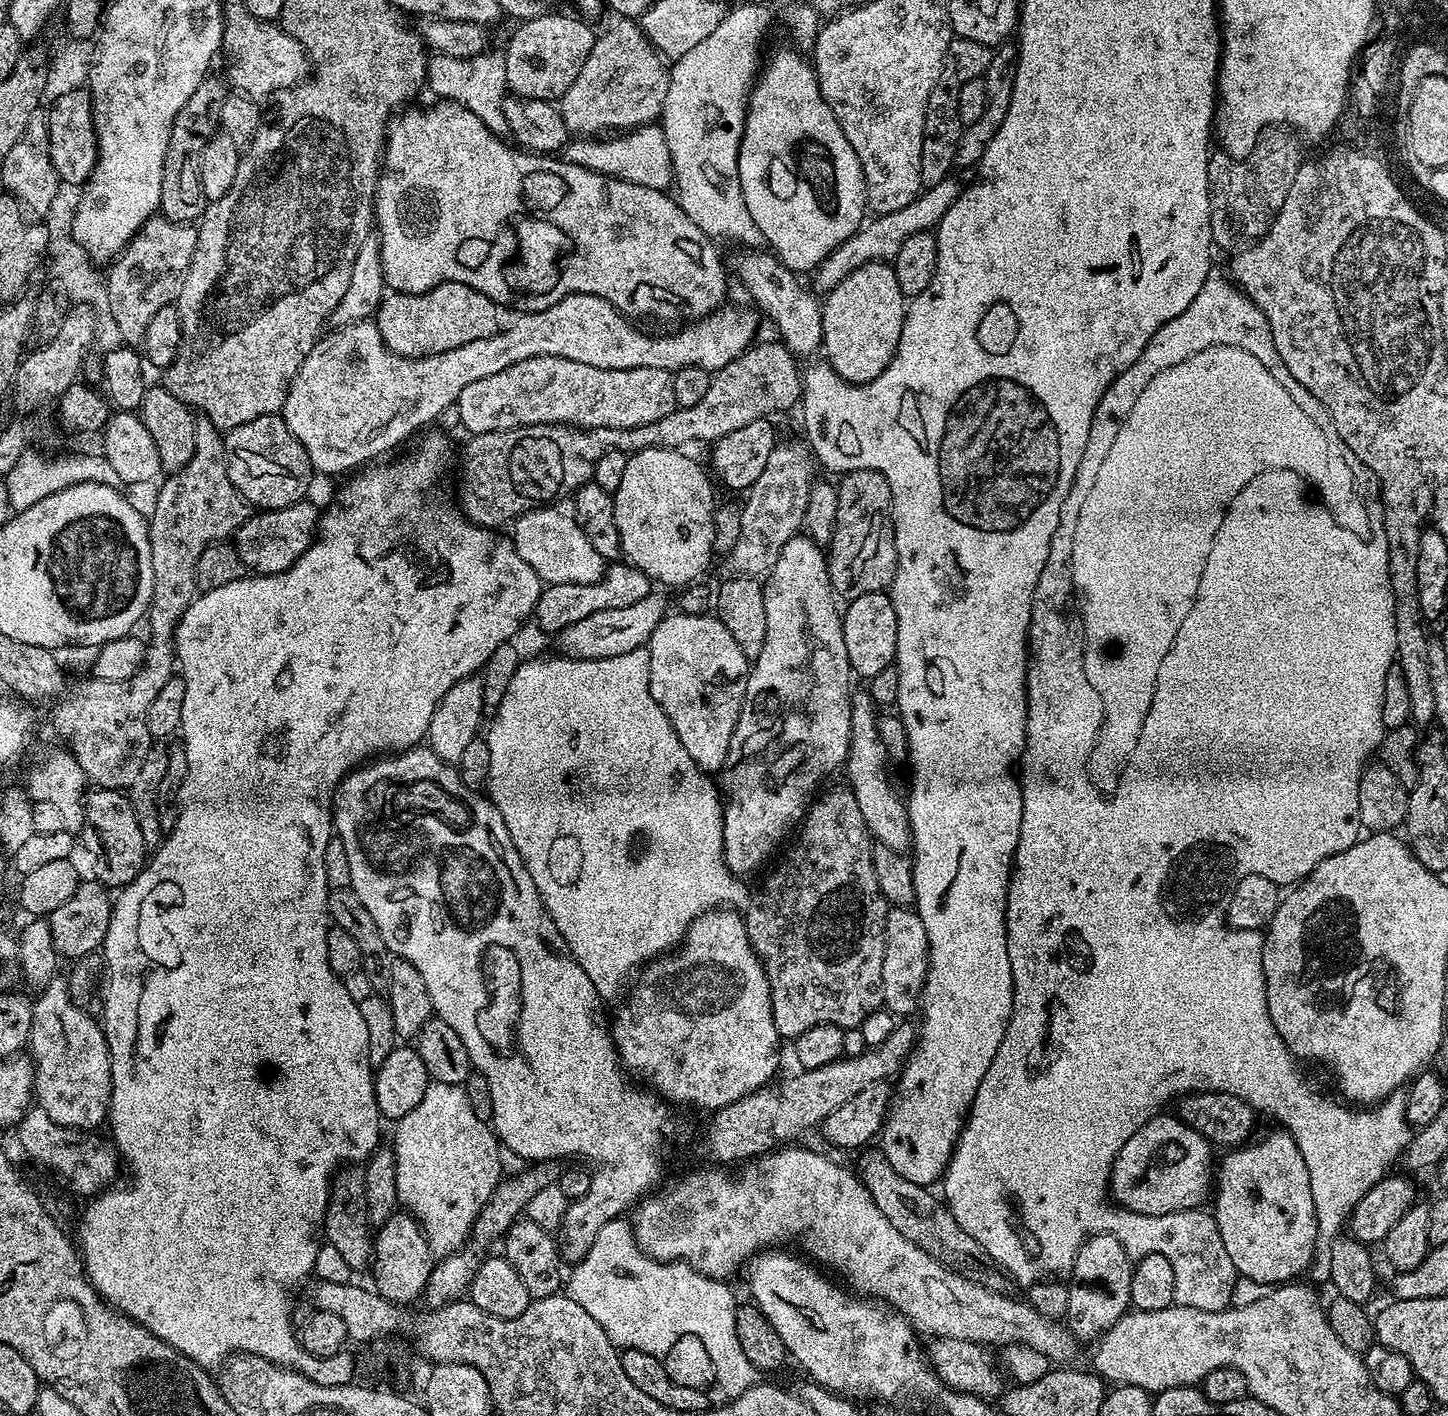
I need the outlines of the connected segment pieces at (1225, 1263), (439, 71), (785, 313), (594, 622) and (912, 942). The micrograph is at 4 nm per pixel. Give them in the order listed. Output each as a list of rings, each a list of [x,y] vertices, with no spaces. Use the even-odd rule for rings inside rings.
[[[1202,1208],[1180,1211],[1180,1215],[1188,1216],[1188,1224],[1192,1224],[1192,1228],[1184,1228],[1184,1240],[1164,1240],[1164,1248],[1152,1248],[1152,1254],[1164,1254],[1170,1258],[1180,1304],[1221,1312],[1233,1303],[1232,1294],[1238,1273],[1218,1233],[1215,1217],[1204,1211]]]
[[[488,51],[477,53],[470,58],[429,55],[426,84],[437,92],[440,100],[452,100],[456,104],[466,106],[466,110],[478,115],[495,136],[504,138],[509,135],[504,114],[504,101],[508,96],[505,58],[503,53]]]
[[[740,250],[737,252],[740,253],[730,260],[731,271],[735,279],[737,276],[744,283],[745,290],[752,295],[753,302],[751,303],[761,313],[764,311],[772,315],[772,320],[776,323],[777,330],[780,331],[779,339],[794,354],[812,352],[815,348],[817,351],[824,342],[821,301],[811,291],[806,292],[800,285],[801,277],[791,272],[771,251]]]
[[[653,594],[642,598],[642,602],[634,602],[634,606],[598,610],[598,614],[590,614],[582,618],[582,622],[574,622],[574,626],[566,626],[555,633],[554,640],[564,651],[561,653],[569,660],[597,660],[618,654],[630,654],[630,650],[647,645],[650,634],[654,634],[654,626],[658,626],[665,614],[663,598],[659,594]]]
[[[892,906],[886,914],[884,957],[882,958],[883,1007],[897,1018],[908,1018],[917,1011],[924,995],[924,979],[928,973],[928,939],[926,926],[912,906]]]

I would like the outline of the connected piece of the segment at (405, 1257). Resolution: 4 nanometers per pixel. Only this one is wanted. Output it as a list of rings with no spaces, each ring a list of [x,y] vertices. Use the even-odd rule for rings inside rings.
[[[397,1210],[392,1213],[389,1220],[379,1225],[378,1231],[374,1236],[374,1255],[370,1261],[370,1273],[372,1272],[373,1280],[371,1283],[382,1298],[386,1298],[391,1304],[411,1305],[413,1303],[411,1300],[416,1298],[418,1300],[423,1295],[424,1288],[427,1286],[427,1280],[431,1276],[433,1265],[433,1252],[428,1245],[420,1222],[415,1219],[410,1211]]]

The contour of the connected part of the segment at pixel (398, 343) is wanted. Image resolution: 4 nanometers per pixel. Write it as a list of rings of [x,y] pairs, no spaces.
[[[446,282],[428,292],[392,292],[385,295],[374,323],[382,334],[382,342],[391,352],[417,360],[446,350],[458,350],[458,346],[478,342],[478,338],[490,338],[502,327],[496,312],[498,306],[486,298],[486,294],[465,284]]]

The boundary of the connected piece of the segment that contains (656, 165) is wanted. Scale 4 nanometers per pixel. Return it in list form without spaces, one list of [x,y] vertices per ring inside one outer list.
[[[657,123],[640,125],[618,138],[574,138],[562,150],[562,158],[568,164],[580,165],[600,172],[604,176],[616,176],[631,184],[644,185],[650,189],[667,191],[674,182],[674,169],[669,143],[665,132]]]

